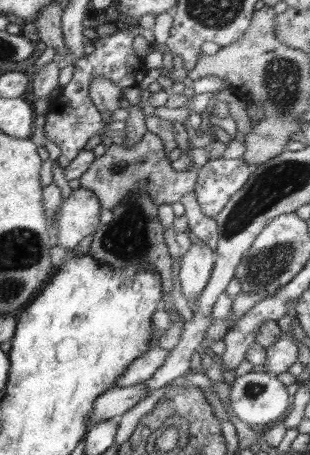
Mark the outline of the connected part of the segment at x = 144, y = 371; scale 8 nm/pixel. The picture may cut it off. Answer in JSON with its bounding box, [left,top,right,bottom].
[114,347,170,388]

